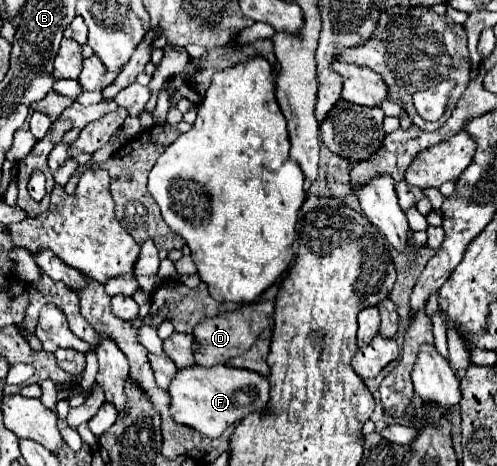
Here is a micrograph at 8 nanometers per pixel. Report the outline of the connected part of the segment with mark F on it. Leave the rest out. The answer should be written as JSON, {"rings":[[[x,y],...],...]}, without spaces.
{"rings":[[[196,365],[188,367],[184,371],[178,371],[170,383],[168,389],[172,397],[172,417],[178,423],[184,423],[210,439],[220,437],[226,427],[232,423],[240,423],[246,415],[258,413],[258,411],[268,411],[268,401],[270,401],[270,383],[268,377],[248,371],[248,369],[236,369],[236,367],[226,367],[226,365],[216,365],[212,369]]]}

